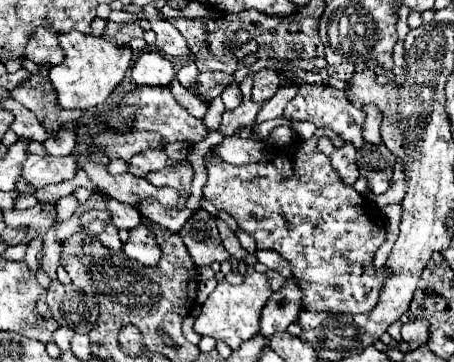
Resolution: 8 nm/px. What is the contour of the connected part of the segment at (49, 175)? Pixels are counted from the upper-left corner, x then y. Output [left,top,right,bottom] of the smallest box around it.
[23,154,77,188]

